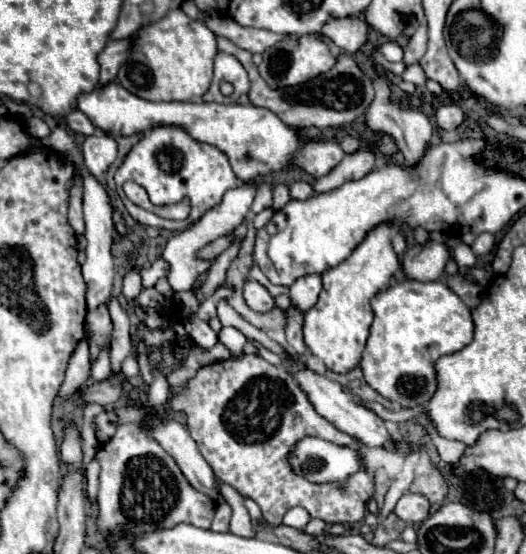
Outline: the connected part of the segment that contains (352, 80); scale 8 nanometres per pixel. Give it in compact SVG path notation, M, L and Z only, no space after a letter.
M218 38L218 48L220 48L220 52L234 56L246 68L248 78L250 78L250 92L248 92L250 104L272 110L290 128L308 128L308 126L338 128L342 124L348 124L348 122L360 118L366 112L366 108L370 106L370 102L374 100L372 80L360 70L360 66L356 64L356 58L352 58L350 54L342 54L336 60L336 64L332 66L332 70L324 76L318 76L298 88L272 90L258 76L258 70L252 64L250 52L242 52L242 48L234 48L234 44L230 44L230 40L222 40L222 38Z

